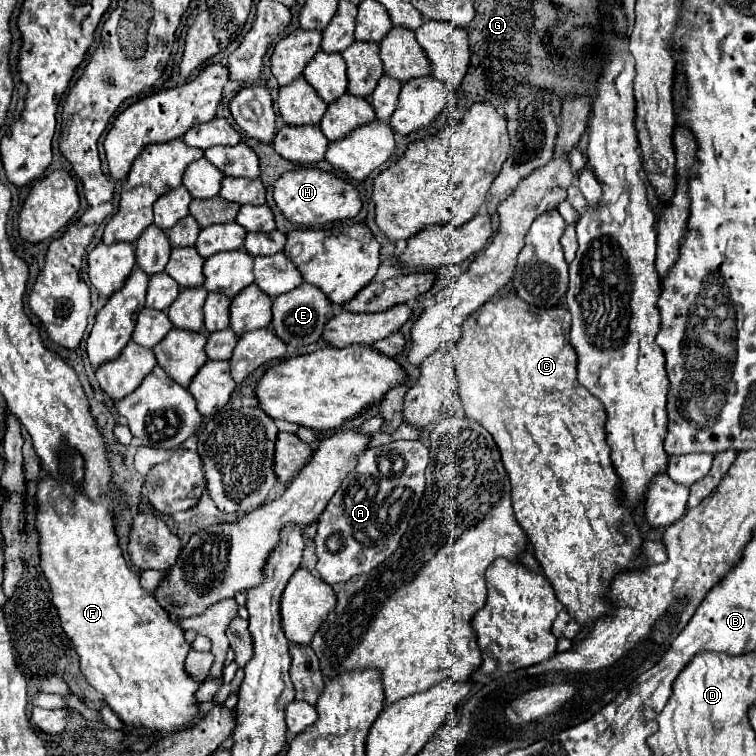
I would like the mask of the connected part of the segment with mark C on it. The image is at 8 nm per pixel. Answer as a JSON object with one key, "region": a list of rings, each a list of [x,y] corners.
{"region":[[[513,293],[503,294],[494,297],[491,302],[487,302],[485,306],[481,306],[475,314],[471,314],[471,318],[465,320],[463,324],[463,336],[461,340],[455,344],[451,358],[455,364],[455,374],[459,378],[459,394],[463,400],[463,410],[469,418],[477,420],[483,428],[487,428],[487,432],[493,436],[499,452],[501,452],[501,460],[505,464],[505,470],[509,474],[509,482],[511,482],[511,502],[513,502],[513,510],[517,516],[519,526],[525,530],[527,540],[533,548],[535,560],[541,566],[541,572],[545,574],[545,578],[551,582],[559,602],[563,604],[565,610],[575,614],[575,620],[585,626],[591,628],[593,620],[599,618],[599,614],[607,614],[607,602],[603,602],[603,598],[607,598],[607,590],[611,590],[611,582],[615,578],[615,574],[621,574],[629,568],[643,568],[647,566],[647,558],[641,552],[643,546],[643,538],[641,532],[633,520],[633,510],[627,510],[627,506],[623,506],[623,502],[619,502],[617,494],[619,494],[619,476],[615,474],[615,468],[611,466],[611,458],[609,458],[609,446],[605,442],[605,410],[603,404],[591,396],[585,388],[579,386],[577,378],[575,378],[575,366],[577,366],[577,354],[570,344],[570,328],[571,314],[568,310],[555,306],[551,308],[539,308],[527,304],[518,295]]]}

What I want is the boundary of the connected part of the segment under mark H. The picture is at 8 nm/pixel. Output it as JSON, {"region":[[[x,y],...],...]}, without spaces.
{"region":[[[297,168],[285,172],[275,182],[275,204],[283,212],[283,216],[301,226],[319,226],[333,220],[347,220],[359,214],[361,198],[353,184],[347,180],[321,170],[321,168]]]}

